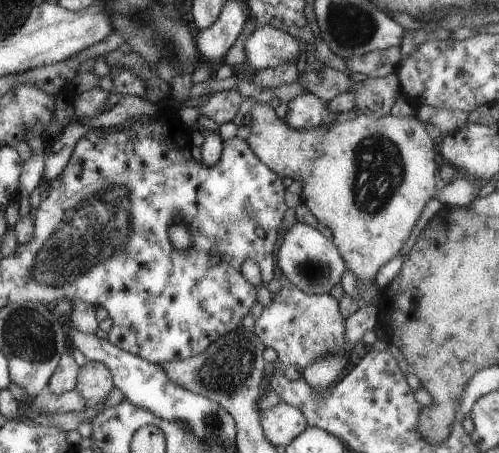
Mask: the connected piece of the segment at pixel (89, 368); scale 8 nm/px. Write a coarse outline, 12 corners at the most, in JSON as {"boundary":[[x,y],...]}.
{"boundary":[[102,363],[80,368],[76,389],[95,407],[114,387]]}

